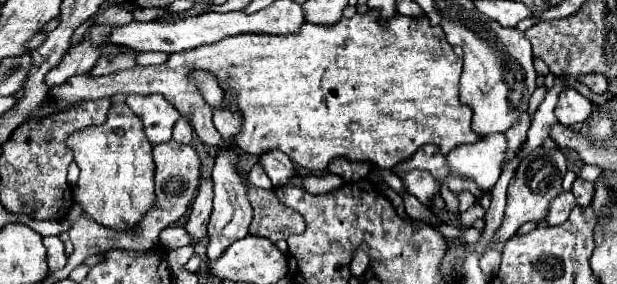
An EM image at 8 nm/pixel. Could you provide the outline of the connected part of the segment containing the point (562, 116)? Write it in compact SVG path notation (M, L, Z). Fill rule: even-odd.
M565 88L559 94L555 116L561 124L565 126L581 124L591 116L591 112L593 112L593 104L583 94L579 94L575 88Z

